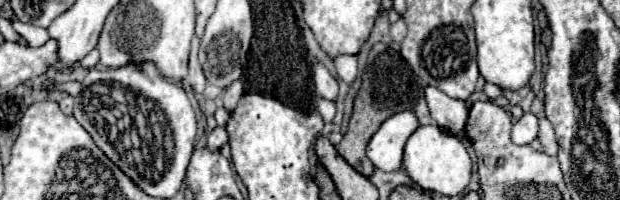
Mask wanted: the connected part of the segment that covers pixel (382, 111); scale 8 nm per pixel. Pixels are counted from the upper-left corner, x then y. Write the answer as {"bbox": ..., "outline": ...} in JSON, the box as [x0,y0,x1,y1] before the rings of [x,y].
{"bbox":[336,44,420,176],"outline":[[[374,44],[370,50],[370,56],[368,56],[368,66],[362,76],[362,88],[354,100],[354,112],[352,112],[352,118],[348,124],[348,132],[344,134],[342,142],[336,146],[338,154],[360,174],[370,176],[374,166],[366,156],[368,140],[376,134],[380,124],[384,120],[388,120],[388,116],[392,116],[394,112],[412,110],[418,104],[418,98],[420,98],[420,88],[416,86],[416,82],[412,78],[412,70],[404,62],[404,58],[386,44]]]}

